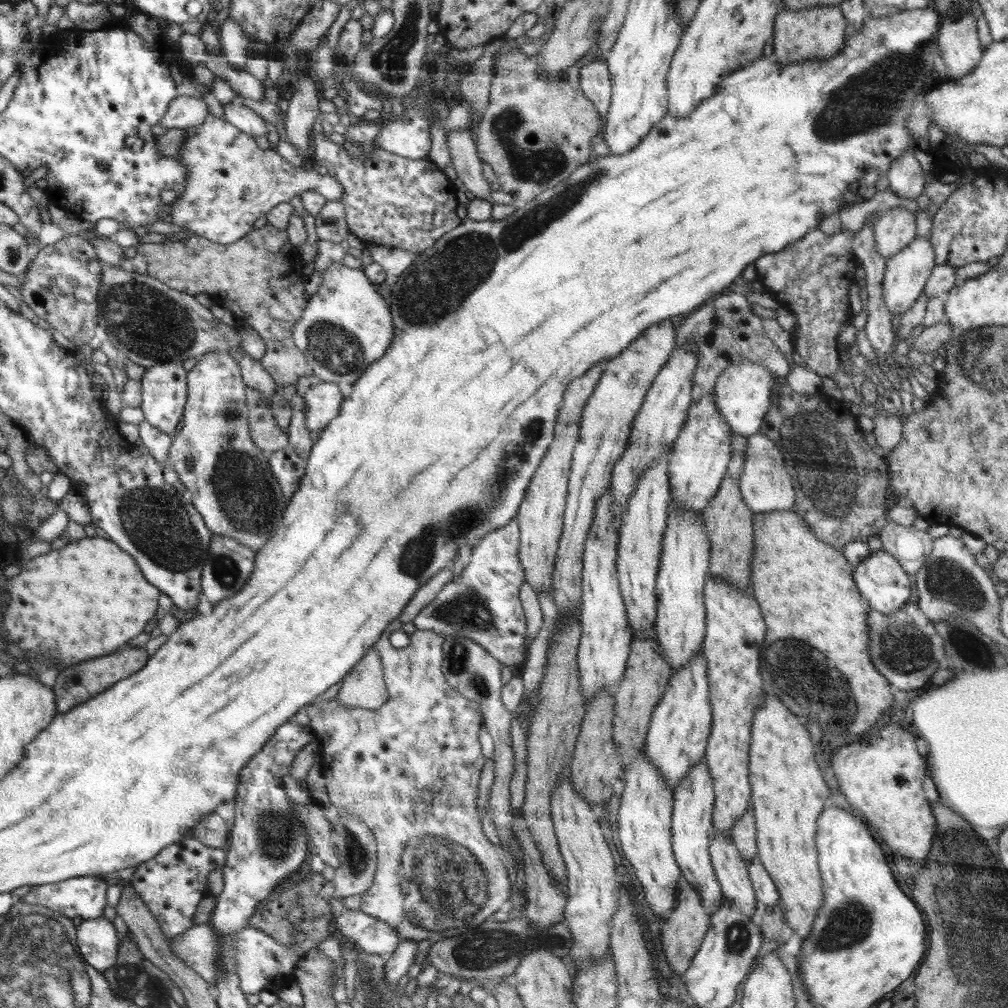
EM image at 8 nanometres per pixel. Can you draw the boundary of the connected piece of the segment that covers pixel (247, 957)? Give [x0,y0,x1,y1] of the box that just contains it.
[235,924,302,994]

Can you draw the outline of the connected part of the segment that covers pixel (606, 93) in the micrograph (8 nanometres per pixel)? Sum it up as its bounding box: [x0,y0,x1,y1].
[580,60,612,118]

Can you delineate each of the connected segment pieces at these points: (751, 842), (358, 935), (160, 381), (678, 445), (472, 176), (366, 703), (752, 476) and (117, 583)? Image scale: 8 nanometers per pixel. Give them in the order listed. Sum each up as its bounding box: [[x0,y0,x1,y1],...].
[[730,807,757,865],[329,897,401,959],[139,362,187,437],[669,393,731,512],[448,130,491,199],[336,646,388,710],[739,432,796,513],[1,536,160,669]]

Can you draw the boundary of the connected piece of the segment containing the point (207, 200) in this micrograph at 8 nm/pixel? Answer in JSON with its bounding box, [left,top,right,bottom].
[164,113,343,243]

